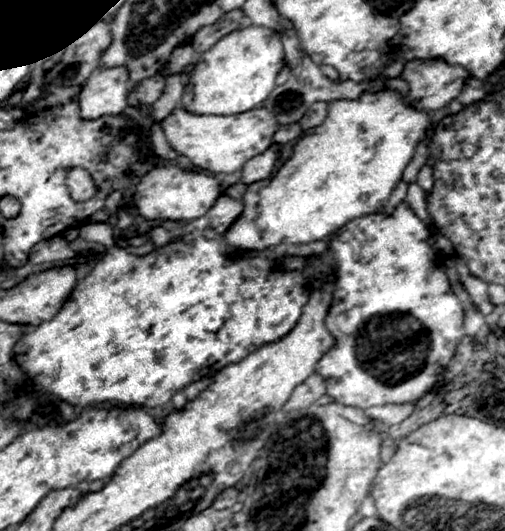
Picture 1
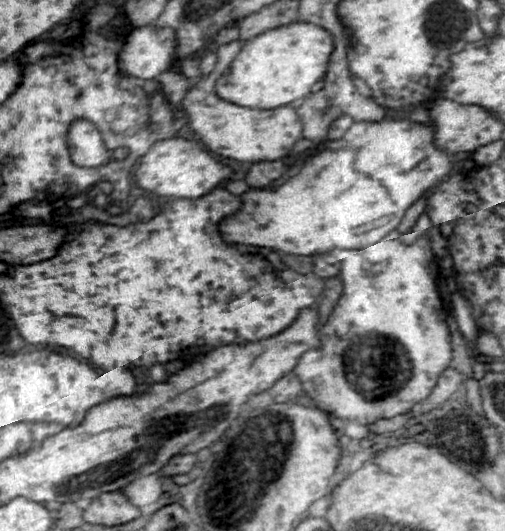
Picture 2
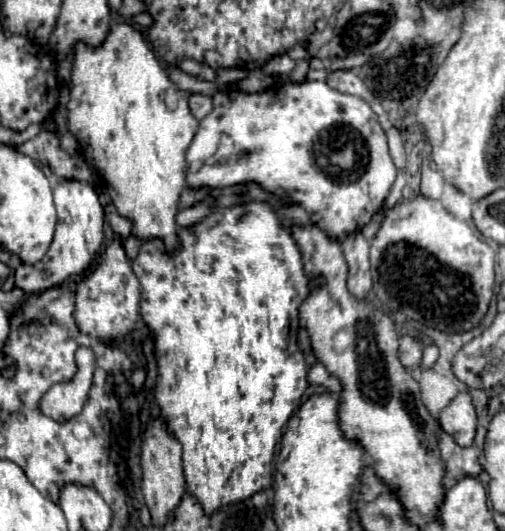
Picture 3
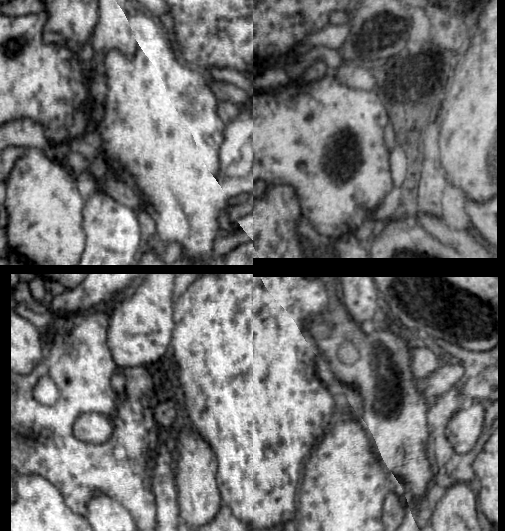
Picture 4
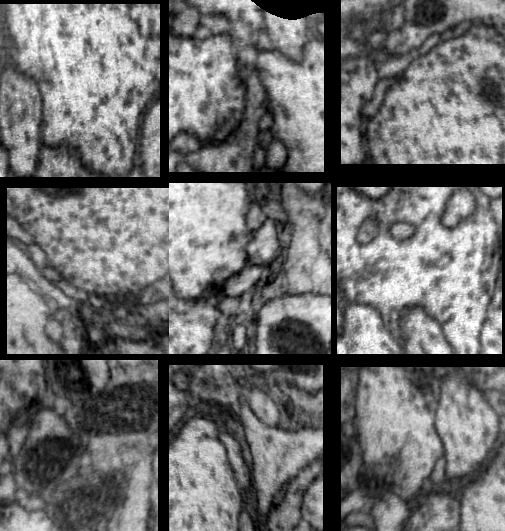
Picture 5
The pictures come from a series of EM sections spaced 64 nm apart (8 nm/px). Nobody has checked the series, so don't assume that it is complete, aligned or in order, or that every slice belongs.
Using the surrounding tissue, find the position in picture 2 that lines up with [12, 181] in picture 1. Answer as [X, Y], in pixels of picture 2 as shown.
[21, 129]

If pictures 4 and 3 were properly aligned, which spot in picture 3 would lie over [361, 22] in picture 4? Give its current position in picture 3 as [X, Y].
[337, 27]

